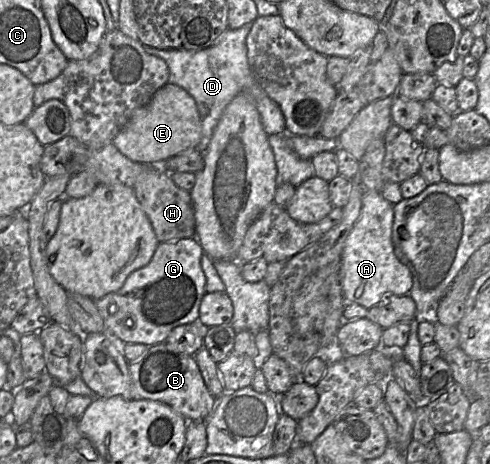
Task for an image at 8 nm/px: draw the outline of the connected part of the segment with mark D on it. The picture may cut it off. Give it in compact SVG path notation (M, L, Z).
M252 23L238 29L227 29L214 43L203 50L162 50L143 45L146 53L163 59L169 68L168 83L180 86L195 100L202 124L202 135L196 150L204 153L212 134L231 100L240 93L253 99L265 132L268 135L287 134L284 115L256 81L247 59L246 38Z

